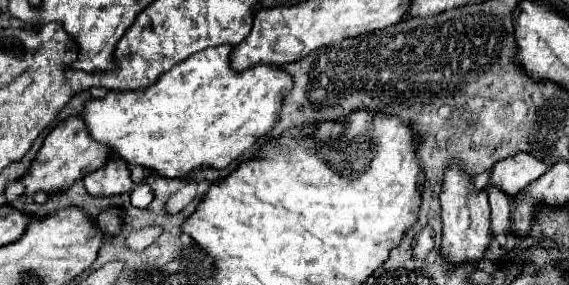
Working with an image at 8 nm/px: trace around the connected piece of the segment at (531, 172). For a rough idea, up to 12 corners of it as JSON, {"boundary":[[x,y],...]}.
{"boundary":[[516,153],[494,165],[488,183],[520,193],[550,165],[532,153]]}

